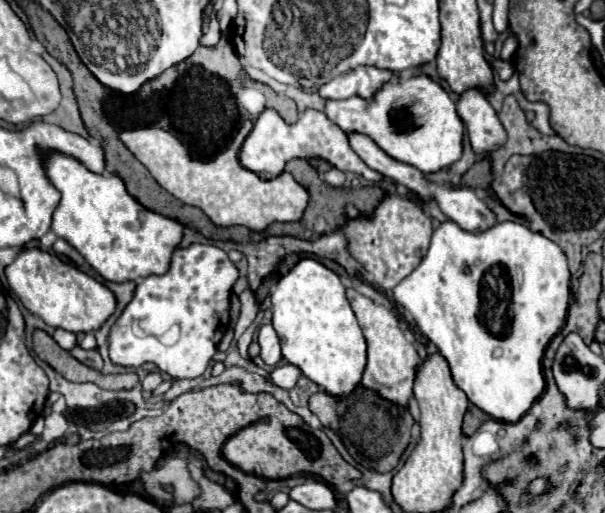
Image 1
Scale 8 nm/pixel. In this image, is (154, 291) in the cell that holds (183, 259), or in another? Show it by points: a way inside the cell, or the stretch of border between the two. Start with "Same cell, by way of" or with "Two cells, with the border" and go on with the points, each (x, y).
Same cell, by way of (176, 280)

